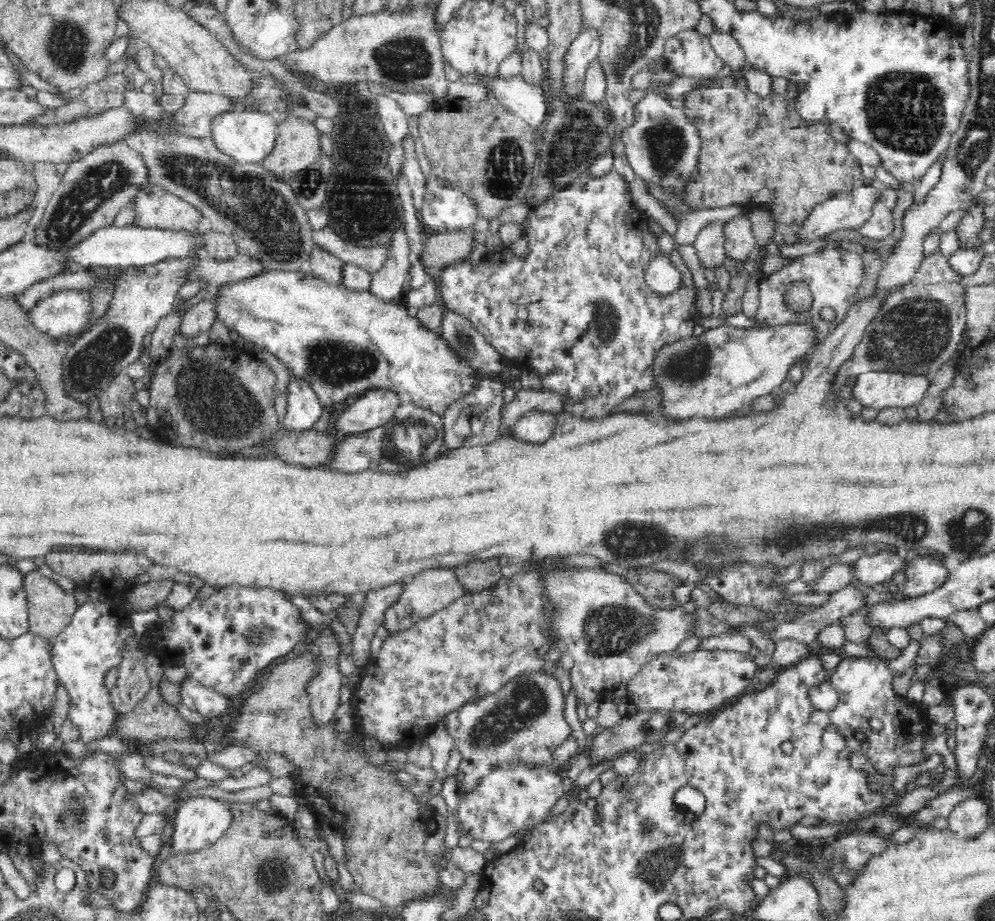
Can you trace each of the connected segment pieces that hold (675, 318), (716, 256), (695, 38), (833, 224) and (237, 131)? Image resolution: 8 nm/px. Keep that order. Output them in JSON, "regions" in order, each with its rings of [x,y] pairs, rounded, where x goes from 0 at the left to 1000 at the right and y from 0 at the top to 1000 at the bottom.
{"regions":[[[[617,185],[606,193],[587,193],[584,198],[578,200],[577,204],[568,206],[558,206],[547,219],[541,224],[535,224],[531,228],[531,237],[527,237],[527,249],[525,256],[532,263],[532,274],[523,281],[517,281],[511,278],[510,274],[502,269],[496,274],[488,274],[486,282],[480,287],[474,287],[470,281],[461,283],[447,291],[442,299],[442,328],[447,334],[460,338],[466,342],[474,352],[485,363],[490,372],[501,379],[501,383],[510,391],[527,390],[532,395],[533,401],[541,403],[545,415],[546,423],[560,428],[568,432],[570,438],[566,441],[566,446],[577,454],[588,454],[594,457],[597,454],[605,454],[611,450],[619,439],[623,439],[627,432],[635,430],[641,423],[655,422],[656,408],[654,407],[654,395],[659,381],[668,374],[689,367],[695,364],[697,354],[702,351],[702,340],[699,339],[699,321],[702,315],[695,305],[695,293],[691,291],[685,276],[677,268],[672,274],[672,280],[678,282],[678,286],[685,294],[686,304],[684,313],[671,320],[661,320],[649,309],[648,295],[652,284],[657,279],[661,279],[665,270],[661,267],[661,257],[657,256],[652,244],[652,235],[645,231],[643,226],[639,225],[632,210],[630,198],[623,189]]],[[[720,241],[705,248],[703,262],[697,265],[704,287],[718,291],[729,280],[727,244]]],[[[698,31],[681,34],[674,37],[668,45],[665,56],[656,64],[648,68],[649,78],[659,78],[667,76],[675,80],[673,85],[683,85],[683,83],[695,83],[695,85],[713,85],[716,87],[734,84],[737,75],[731,67],[728,67],[716,52],[713,39],[708,39]]],[[[868,200],[863,204],[845,210],[835,217],[820,221],[814,233],[804,244],[804,252],[799,252],[801,262],[799,264],[815,264],[819,261],[827,260],[831,254],[844,249],[859,250],[866,242],[875,237],[877,227],[886,220],[886,211],[873,200]]],[[[233,118],[219,123],[211,134],[212,157],[224,167],[233,170],[237,178],[262,177],[273,165],[278,148],[278,126],[257,119],[243,121]]]]}

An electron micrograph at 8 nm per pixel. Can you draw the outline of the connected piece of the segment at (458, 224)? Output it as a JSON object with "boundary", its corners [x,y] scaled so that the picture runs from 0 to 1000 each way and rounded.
{"boundary":[[[430,191],[428,223],[423,230],[424,244],[428,253],[450,253],[475,246],[480,232],[470,211],[459,204],[450,204],[442,193]]]}

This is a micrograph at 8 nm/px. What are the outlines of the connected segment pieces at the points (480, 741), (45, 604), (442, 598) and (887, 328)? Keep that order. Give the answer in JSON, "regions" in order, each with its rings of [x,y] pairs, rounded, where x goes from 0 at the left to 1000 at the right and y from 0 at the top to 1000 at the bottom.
{"regions":[[[[551,730],[525,731],[518,739],[508,744],[499,754],[485,757],[481,762],[464,765],[446,780],[445,789],[453,798],[458,812],[464,820],[461,834],[457,837],[463,859],[471,859],[484,841],[491,840],[505,828],[525,825],[532,828],[553,827],[556,815],[571,803],[575,792],[567,781],[567,754],[557,733]]],[[[39,620],[23,624],[27,647],[29,686],[45,695],[58,692],[71,676],[78,654],[72,644]]],[[[444,616],[422,620],[418,625],[410,630],[402,651],[398,654],[396,660],[390,662],[384,679],[390,685],[390,689],[394,691],[402,684],[410,683],[416,675],[420,675],[422,671],[430,671],[435,664],[450,658],[455,651],[468,643],[459,631],[455,618]]],[[[945,274],[929,279],[918,306],[890,325],[869,356],[855,388],[841,400],[835,413],[835,423],[846,423],[863,406],[874,403],[923,406],[936,412],[968,370],[971,312],[963,309],[965,304],[967,301],[957,294],[952,279]]]]}

